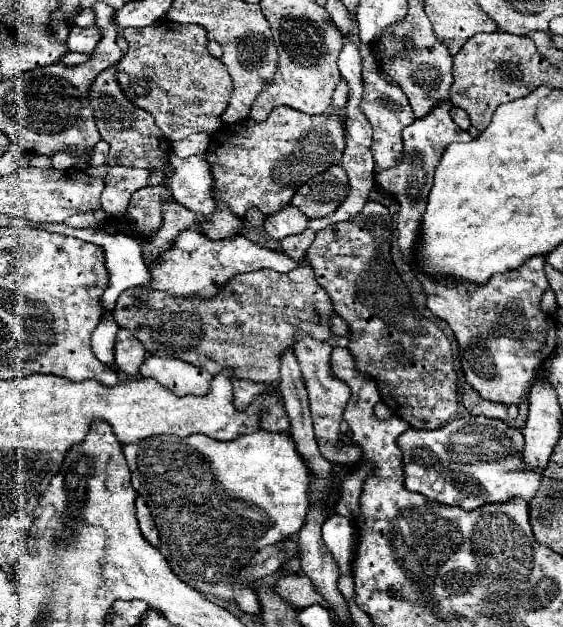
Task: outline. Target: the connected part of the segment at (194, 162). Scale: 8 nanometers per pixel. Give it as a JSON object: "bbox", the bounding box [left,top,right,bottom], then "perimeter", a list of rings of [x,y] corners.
{"bbox":[167,154,215,218],"perimeter":[[[203,154],[191,158],[177,158],[171,160],[173,174],[169,176],[167,184],[171,184],[171,194],[175,200],[189,206],[189,210],[199,212],[205,218],[210,218],[215,209],[215,202],[211,200],[211,184],[213,174],[207,166]]]}

